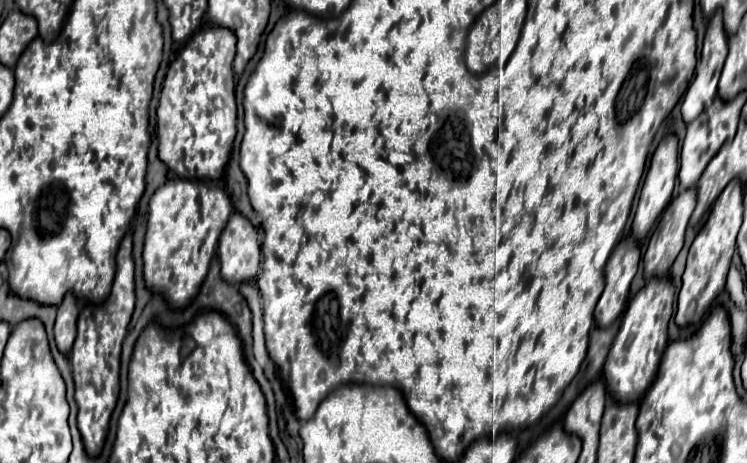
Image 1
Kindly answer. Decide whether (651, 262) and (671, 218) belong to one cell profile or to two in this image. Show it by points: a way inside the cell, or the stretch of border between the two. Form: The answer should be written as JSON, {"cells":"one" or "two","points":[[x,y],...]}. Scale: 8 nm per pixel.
{"cells":"one","points":[[655,262]]}

